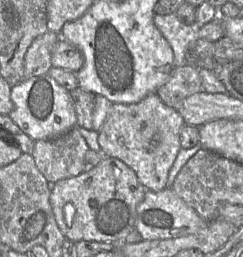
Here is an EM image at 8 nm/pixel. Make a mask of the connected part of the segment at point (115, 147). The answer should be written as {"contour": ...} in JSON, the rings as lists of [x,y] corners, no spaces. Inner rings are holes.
{"contour":[[[156,93],[133,104],[113,104],[98,131],[103,156],[124,162],[137,175],[139,182],[153,192],[166,188],[169,171],[180,151],[180,131],[185,125],[178,111],[162,102]]]}

